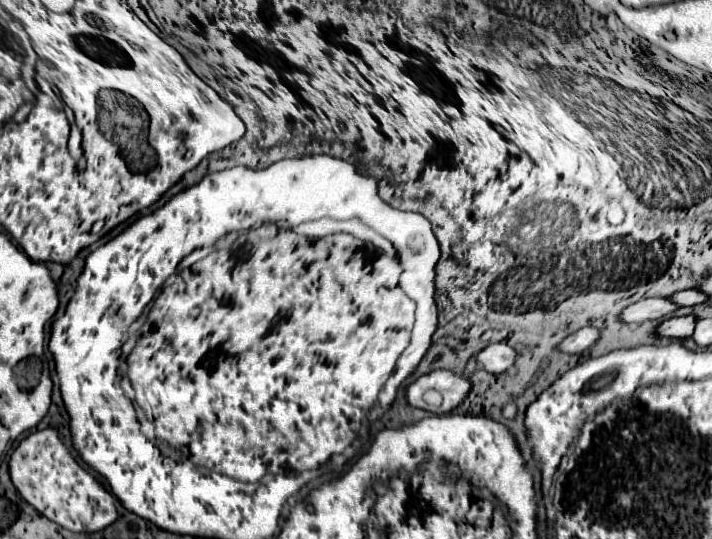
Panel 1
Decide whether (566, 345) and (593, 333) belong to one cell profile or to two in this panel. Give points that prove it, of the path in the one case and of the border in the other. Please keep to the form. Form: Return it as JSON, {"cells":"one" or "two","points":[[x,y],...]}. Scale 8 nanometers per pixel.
{"cells":"one","points":[[579,344]]}

